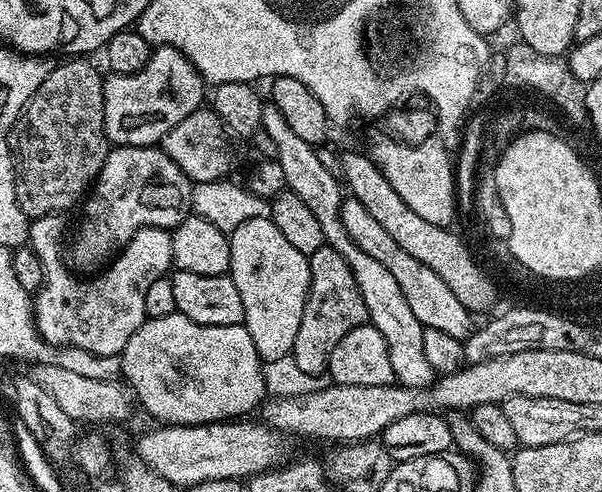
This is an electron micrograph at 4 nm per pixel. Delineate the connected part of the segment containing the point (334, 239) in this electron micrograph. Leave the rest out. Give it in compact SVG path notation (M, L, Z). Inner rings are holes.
M270 103L264 104L263 107L262 132L269 134L277 142L277 160L284 172L286 188L296 193L301 203L305 203L305 207L313 211L317 223L321 223L324 242L337 250L345 259L345 263L349 263L355 276L355 282L365 299L368 318L381 331L389 347L389 361L393 366L396 380L404 387L428 388L434 382L435 372L425 356L425 329L417 319L417 315L410 310L404 292L397 285L397 280L393 279L393 275L377 259L370 258L365 251L361 251L353 239L347 237L346 227L342 225L342 219L339 217L339 211L345 198L340 178L318 159L319 149L305 143L305 139L296 135L289 128L289 123L285 123L281 111L277 111L277 107Z

